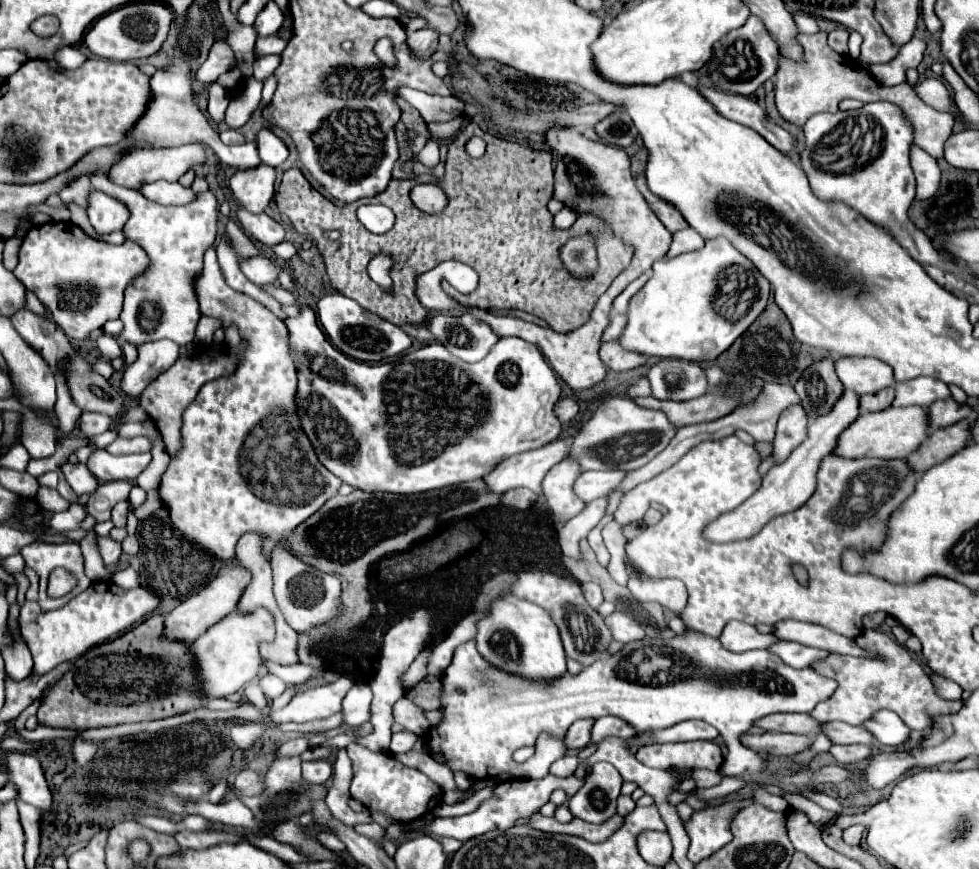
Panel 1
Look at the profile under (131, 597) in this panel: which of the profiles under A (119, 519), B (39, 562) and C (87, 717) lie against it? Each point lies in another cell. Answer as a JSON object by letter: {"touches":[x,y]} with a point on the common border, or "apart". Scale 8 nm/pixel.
{"A":"apart","B":{"touches":[64,604]},"C":{"touches":[114,638]}}

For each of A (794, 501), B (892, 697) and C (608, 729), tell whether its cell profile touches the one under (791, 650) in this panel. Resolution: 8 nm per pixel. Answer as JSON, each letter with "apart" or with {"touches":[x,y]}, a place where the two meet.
{"A":"apart","B":{"touches":[819,659]},"C":"apart"}

